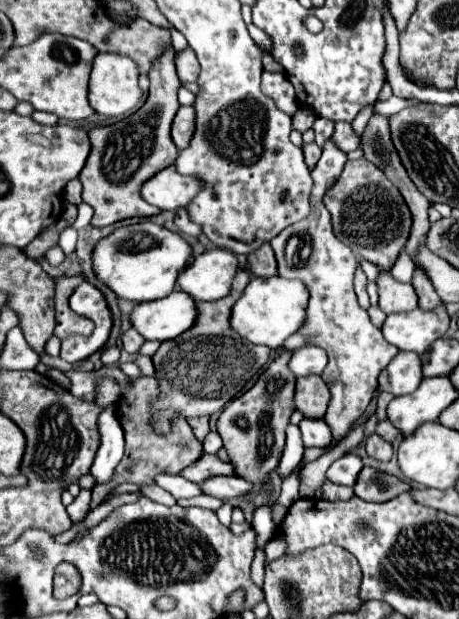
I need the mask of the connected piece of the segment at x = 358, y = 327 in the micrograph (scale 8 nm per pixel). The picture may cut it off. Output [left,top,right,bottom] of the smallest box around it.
[271,139,399,447]

